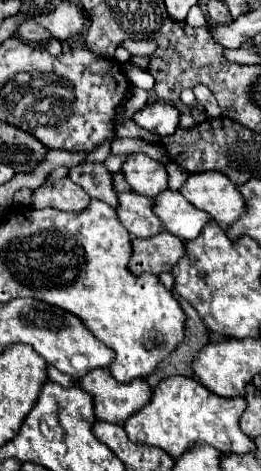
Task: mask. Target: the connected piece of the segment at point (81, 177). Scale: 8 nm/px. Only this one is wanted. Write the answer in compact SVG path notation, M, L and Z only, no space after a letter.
M89 163L69 169L69 179L85 189L89 197L101 199L111 207L117 207L117 193L113 191L111 173L105 171L103 163Z

